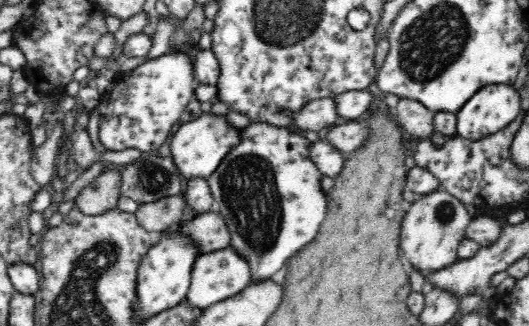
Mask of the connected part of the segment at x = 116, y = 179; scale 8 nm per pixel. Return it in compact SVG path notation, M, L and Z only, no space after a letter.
M108 169L100 173L74 200L75 208L86 215L96 216L115 209L121 197L122 171Z

